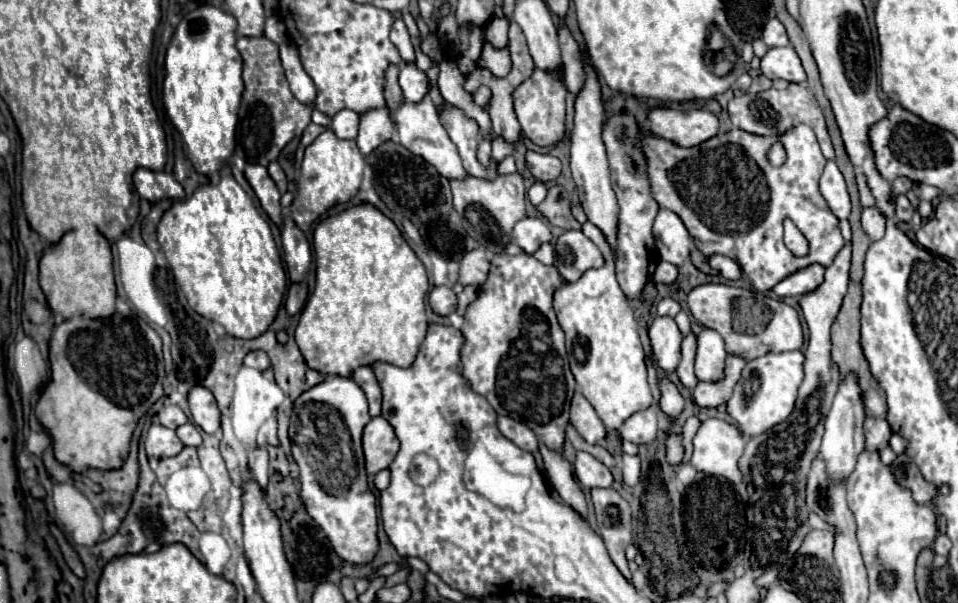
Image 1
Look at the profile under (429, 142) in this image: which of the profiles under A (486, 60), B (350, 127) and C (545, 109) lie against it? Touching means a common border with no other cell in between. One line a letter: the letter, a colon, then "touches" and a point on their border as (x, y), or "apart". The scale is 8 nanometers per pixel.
A: apart
B: apart
C: apart

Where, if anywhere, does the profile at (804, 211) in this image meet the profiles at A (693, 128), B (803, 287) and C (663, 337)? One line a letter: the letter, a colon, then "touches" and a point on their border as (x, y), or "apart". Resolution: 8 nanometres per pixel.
A: touches (680, 145)
B: touches (796, 271)
C: apart

